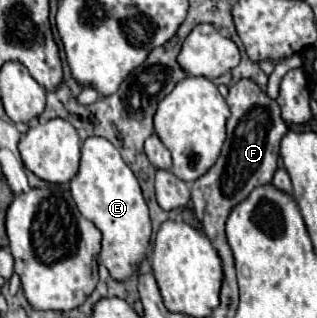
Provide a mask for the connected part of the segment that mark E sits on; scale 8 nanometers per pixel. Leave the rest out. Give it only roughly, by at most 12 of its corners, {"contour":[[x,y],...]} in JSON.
{"contour":[[107,138],[81,144],[71,180],[101,230],[99,258],[125,280],[149,250],[149,210]]}

